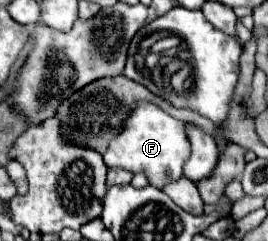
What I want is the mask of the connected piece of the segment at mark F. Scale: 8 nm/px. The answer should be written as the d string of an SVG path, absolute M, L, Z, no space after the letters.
M148 101L136 103L132 115L124 121L122 133L108 143L102 153L108 167L122 167L132 173L146 173L150 185L162 189L168 181L182 177L182 163L188 159L190 141L184 133L184 123L164 113L160 107Z

